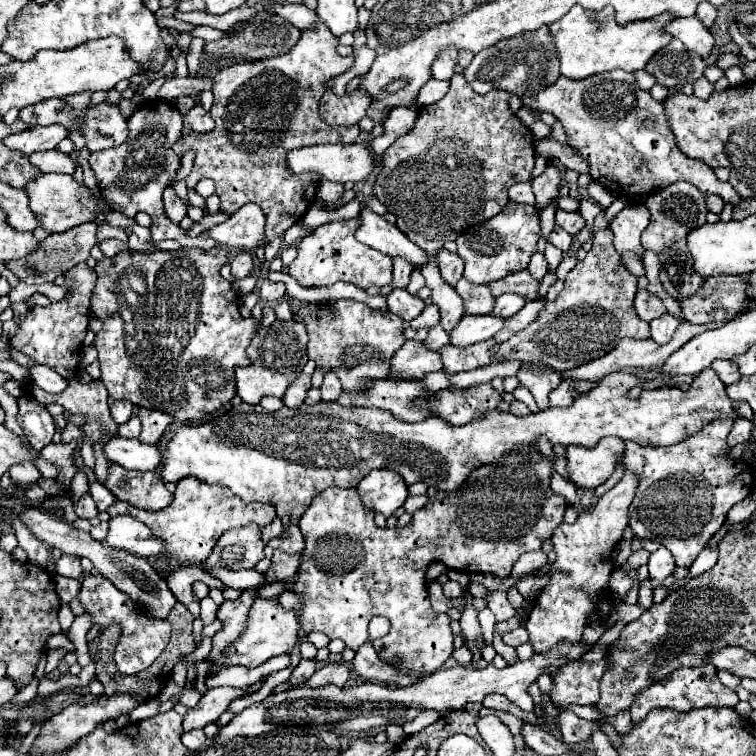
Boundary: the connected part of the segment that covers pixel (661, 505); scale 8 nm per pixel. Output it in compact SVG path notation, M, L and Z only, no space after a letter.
M713 420L673 446L639 446L625 442L623 468L637 472L639 486L629 508L629 526L641 540L655 540L671 550L677 566L691 566L707 540L721 528L733 504L755 488L755 472L727 454L731 420Z

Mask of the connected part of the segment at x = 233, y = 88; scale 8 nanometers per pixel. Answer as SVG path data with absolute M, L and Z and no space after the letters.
M317 22L315 30L307 30L301 34L299 42L277 58L267 58L261 62L235 62L223 70L219 70L213 78L213 106L211 116L215 120L215 130L209 134L187 134L173 144L173 152L183 156L187 150L195 152L193 170L186 178L188 189L195 189L202 178L211 178L215 184L215 194L221 198L221 212L233 214L237 208L253 202L261 206L267 216L265 224L265 240L271 242L277 236L283 236L295 222L303 218L303 214L313 206L319 182L313 178L291 178L291 172L285 166L285 154L293 148L315 146L315 144L355 144L359 138L359 126L337 126L331 128L319 116L319 100L325 92L325 86L337 74L343 74L351 68L353 58L343 58L335 50L337 38L329 32L323 22Z

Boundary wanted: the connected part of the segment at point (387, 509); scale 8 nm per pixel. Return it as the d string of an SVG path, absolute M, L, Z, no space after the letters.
M373 470L357 486L365 510L373 514L383 514L385 518L403 506L407 500L407 486L401 476L393 470Z

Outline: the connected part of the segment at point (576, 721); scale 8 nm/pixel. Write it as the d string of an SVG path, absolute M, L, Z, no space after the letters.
M565 714L561 720L561 738L567 744L578 744L589 740L595 728L599 728L599 722L587 722L575 714Z

